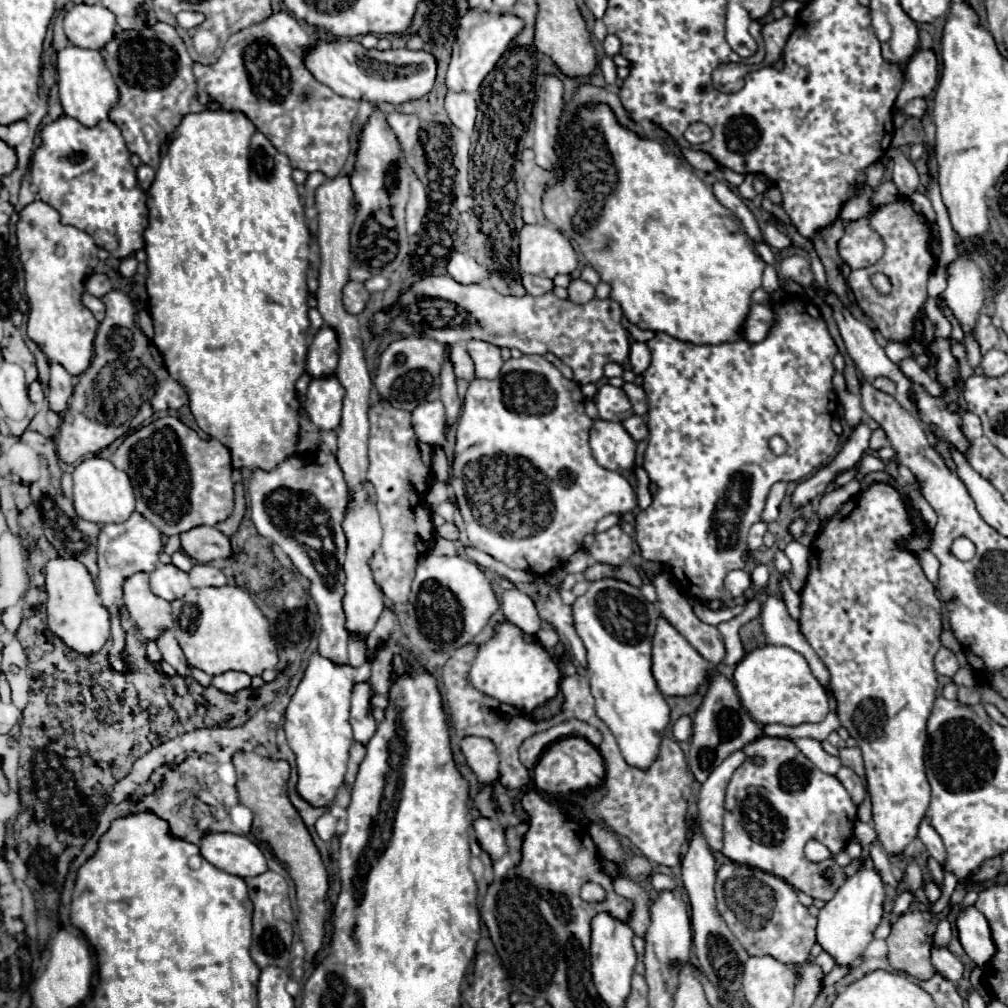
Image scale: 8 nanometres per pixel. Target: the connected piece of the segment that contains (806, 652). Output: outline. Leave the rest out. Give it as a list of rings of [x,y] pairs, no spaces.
[[[769,596],[767,602],[763,604],[761,624],[763,624],[763,632],[765,632],[769,644],[787,646],[787,648],[793,648],[795,652],[799,652],[809,662],[811,672],[821,682],[821,686],[825,686],[829,690],[829,670],[825,668],[821,658],[815,654],[815,650],[807,644],[807,640],[803,638],[803,634],[799,630],[799,622],[789,616],[787,606],[779,596]]]

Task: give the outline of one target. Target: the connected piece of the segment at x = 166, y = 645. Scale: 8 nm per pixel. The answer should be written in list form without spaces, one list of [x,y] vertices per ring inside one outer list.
[[[171,630],[163,632],[163,636],[159,638],[157,646],[159,646],[161,654],[163,654],[163,660],[169,662],[177,670],[179,676],[183,676],[183,678],[189,676],[189,662],[187,662],[185,654],[183,654],[181,646],[177,644],[177,640],[175,640],[175,636],[173,636]]]

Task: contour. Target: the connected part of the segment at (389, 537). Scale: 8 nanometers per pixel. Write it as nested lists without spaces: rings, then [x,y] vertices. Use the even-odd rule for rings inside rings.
[[[379,402],[369,410],[369,422],[371,422],[371,434],[369,434],[369,470],[367,470],[367,480],[375,486],[377,494],[377,510],[381,516],[381,526],[383,526],[383,542],[379,552],[371,558],[371,570],[375,576],[377,586],[383,590],[383,594],[391,602],[407,602],[407,592],[411,588],[411,580],[415,576],[415,568],[421,556],[429,554],[431,540],[433,540],[433,524],[431,524],[431,514],[425,506],[425,496],[427,488],[431,484],[431,450],[423,452],[419,450],[419,440],[411,428],[411,414],[393,408],[387,402]]]

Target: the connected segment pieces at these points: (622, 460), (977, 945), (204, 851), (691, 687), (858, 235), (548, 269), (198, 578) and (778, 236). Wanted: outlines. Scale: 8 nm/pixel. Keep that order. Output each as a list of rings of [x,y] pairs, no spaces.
[[[597,420],[591,428],[589,444],[597,464],[617,472],[627,470],[625,478],[631,476],[635,466],[637,442],[629,436],[629,432],[619,422]]]
[[[967,906],[957,914],[955,928],[965,954],[979,968],[985,968],[995,954],[995,944],[991,940],[991,930],[985,916],[975,906]]]
[[[207,832],[201,838],[201,856],[215,868],[247,878],[267,870],[267,860],[247,836],[231,832]]]
[[[663,618],[657,622],[657,632],[653,636],[653,676],[659,690],[665,696],[691,696],[705,682],[709,662]]]
[[[867,218],[853,220],[845,226],[845,234],[837,244],[839,256],[855,270],[869,268],[883,256],[883,238],[869,226]]]
[[[525,224],[519,232],[519,270],[543,278],[571,274],[577,254],[571,242],[551,226]]]
[[[195,564],[189,572],[191,576],[191,584],[197,586],[225,586],[227,578],[221,570],[213,568],[211,564]]]
[[[771,224],[765,226],[765,230],[763,230],[763,240],[765,240],[771,248],[777,248],[777,250],[783,250],[783,248],[787,248],[787,246],[791,244],[789,236],[783,234],[783,232],[779,232],[779,230],[777,230],[775,226],[771,226]]]

